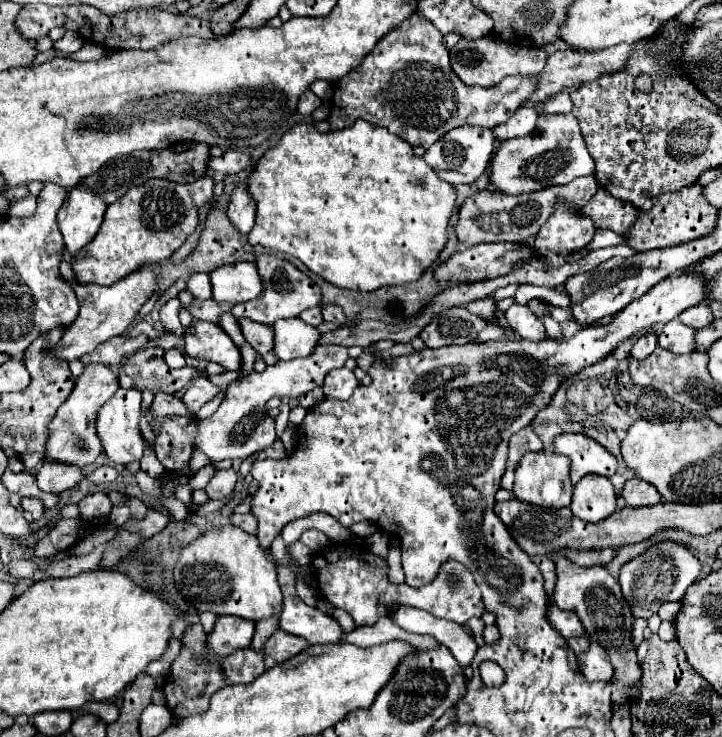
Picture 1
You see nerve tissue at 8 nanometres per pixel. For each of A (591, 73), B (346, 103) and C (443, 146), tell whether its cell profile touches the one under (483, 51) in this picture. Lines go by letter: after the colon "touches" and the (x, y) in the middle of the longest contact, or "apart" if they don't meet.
A: touches (545, 64)
B: touches (479, 85)
C: apart

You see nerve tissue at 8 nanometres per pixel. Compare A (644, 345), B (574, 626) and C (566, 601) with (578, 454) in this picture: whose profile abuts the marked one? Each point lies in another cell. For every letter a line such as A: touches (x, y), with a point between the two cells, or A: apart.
A: apart
B: apart
C: apart

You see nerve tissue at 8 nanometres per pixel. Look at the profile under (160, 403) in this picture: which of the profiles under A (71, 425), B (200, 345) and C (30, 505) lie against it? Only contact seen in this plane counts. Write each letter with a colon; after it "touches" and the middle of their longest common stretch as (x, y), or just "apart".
A: apart
B: apart
C: apart

